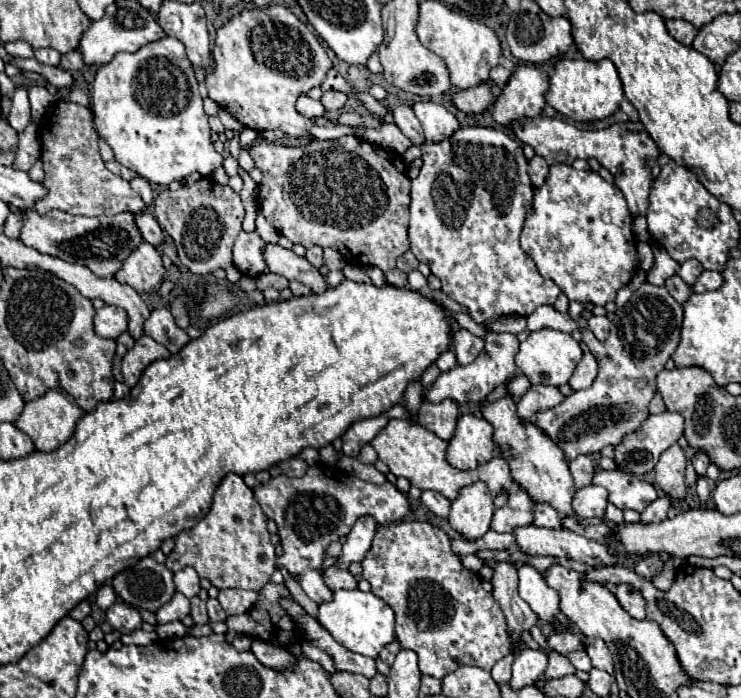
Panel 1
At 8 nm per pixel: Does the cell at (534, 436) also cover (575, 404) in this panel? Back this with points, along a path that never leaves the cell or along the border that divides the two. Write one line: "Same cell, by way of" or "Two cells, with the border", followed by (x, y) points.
Two cells, with the border (533, 420), (537, 426), (541, 427), (541, 430), (545, 431), (545, 434), (548, 434), (553, 439), (553, 442), (556, 442), (564, 450), (568, 460)

